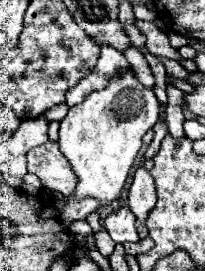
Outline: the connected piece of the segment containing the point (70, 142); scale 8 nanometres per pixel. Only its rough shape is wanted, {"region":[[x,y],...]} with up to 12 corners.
{"region":[[132,72],[72,106],[74,198],[112,204],[158,98]]}

